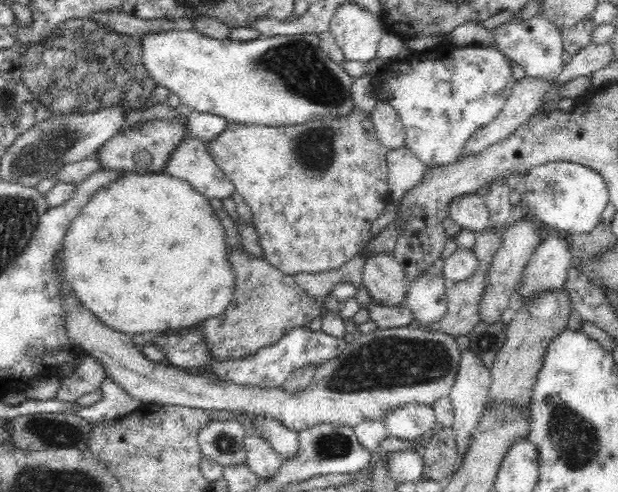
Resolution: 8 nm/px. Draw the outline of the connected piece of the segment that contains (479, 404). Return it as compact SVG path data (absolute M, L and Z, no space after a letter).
M466 347L461 354L462 362L460 362L460 370L456 376L456 382L450 390L450 399L454 405L454 415L456 415L456 422L454 422L453 430L455 431L456 443L458 443L458 463L454 466L454 471L459 467L459 462L467 449L467 440L470 434L476 430L478 421L480 420L483 408L488 403L488 392L492 386L492 375L490 369L482 364L478 355L474 351L470 351L470 347Z

